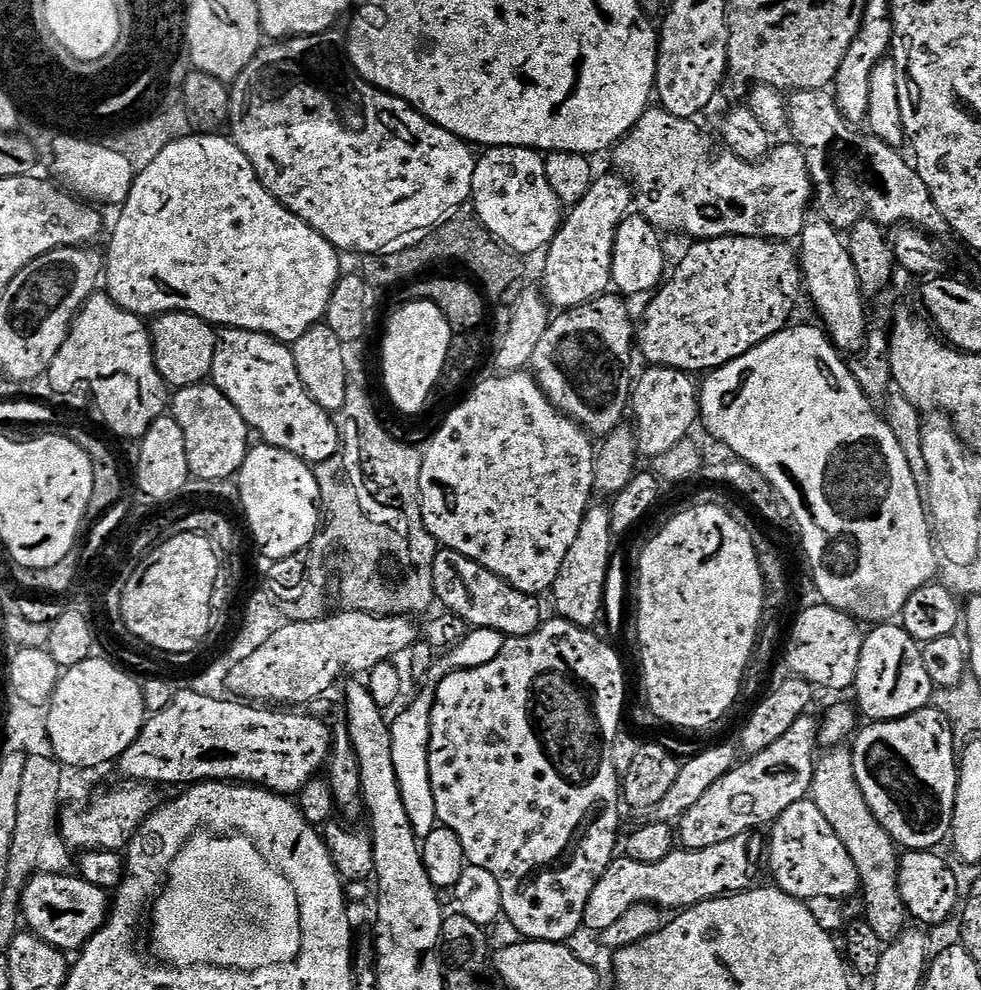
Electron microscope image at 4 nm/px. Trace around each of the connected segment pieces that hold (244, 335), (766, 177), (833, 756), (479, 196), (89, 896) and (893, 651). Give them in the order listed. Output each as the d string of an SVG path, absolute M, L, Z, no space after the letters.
M220 328L216 337L214 350L214 366L212 367L211 383L215 384L230 402L242 414L249 429L260 435L263 443L286 450L310 465L326 462L335 452L340 450L340 429L336 427L333 417L302 386L302 378L298 378L298 366L294 366L294 354L291 347L280 343L272 336L261 332L251 332L241 328Z
M649 106L642 114L642 118L638 118L636 125L624 135L624 139L619 140L611 149L610 157L612 156L613 162L616 163L615 171L632 185L635 211L639 215L644 216L646 222L650 222L661 233L685 232L686 235L692 236L691 239L693 241L713 240L714 238L722 238L723 236L753 236L754 238L762 238L763 240L795 241L799 237L800 231L803 230L804 225L810 219L808 203L811 205L814 200L812 177L808 170L808 162L804 149L795 142L787 142L788 144L782 145L781 148L780 145L773 147L770 155L759 162L743 160L731 154L715 156L712 153L712 144L708 141L707 134L698 125L699 123L696 120L674 118L674 114L670 114L662 107Z
M851 747L827 749L817 759L810 799L818 806L818 810L822 810L822 815L826 817L826 822L830 822L834 834L842 838L842 846L846 846L850 858L854 858L854 866L858 866L862 897L864 896L863 919L870 926L870 930L874 930L874 934L882 938L886 946L893 944L910 924L906 902L902 902L900 893L901 853L882 822L874 818L862 794L862 786L858 786L858 778L854 778Z
M488 148L485 153L474 170L470 201L474 214L496 240L521 257L547 249L562 223L562 205L546 182L544 156L532 148Z
M40 870L25 887L20 911L27 931L33 936L46 941L52 948L72 954L83 948L85 942L104 925L110 911L110 896L98 886L90 886L90 882L78 874L63 876L60 872Z
M881 622L871 629L872 633L864 636L862 654L858 658L858 674L854 685L856 692L855 707L865 721L900 720L903 716L914 714L929 707L932 703L934 685L930 674L926 674L926 662L921 645L908 631L896 622Z

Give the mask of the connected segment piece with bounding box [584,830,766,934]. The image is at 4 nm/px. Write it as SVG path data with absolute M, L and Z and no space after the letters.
M760 830L738 834L738 838L730 838L730 842L718 842L718 846L706 846L706 850L690 850L681 847L666 858L662 858L662 862L634 862L629 856L621 855L613 859L606 874L598 878L598 886L594 886L594 891L590 894L590 902L586 902L584 928L592 931L592 934L599 934L617 918L622 918L622 914L626 914L626 910L630 910L630 906L635 904L656 904L665 910L683 910L719 896L746 892L759 881L756 879L760 876L760 867L763 869L765 864L766 836Z

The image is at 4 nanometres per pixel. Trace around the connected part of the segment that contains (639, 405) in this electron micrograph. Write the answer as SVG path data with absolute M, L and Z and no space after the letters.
M655 366L645 367L641 376L635 377L630 393L630 412L636 415L634 431L636 434L636 447L641 457L653 458L656 455L664 454L671 450L682 439L686 439L692 432L691 428L698 424L700 415L700 393L698 384L689 373L680 372L677 368L657 368Z

